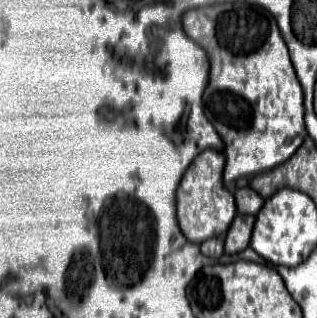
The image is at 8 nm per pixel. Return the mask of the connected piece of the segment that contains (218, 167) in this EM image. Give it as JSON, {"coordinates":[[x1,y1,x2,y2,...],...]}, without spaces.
{"coordinates":[[207,149,195,157,195,161,185,171,181,185,177,189,177,219,183,235,191,243,203,243,211,237,219,237,227,233,227,225,231,225,231,217,237,213,235,197,223,185,223,153,215,149]]}

